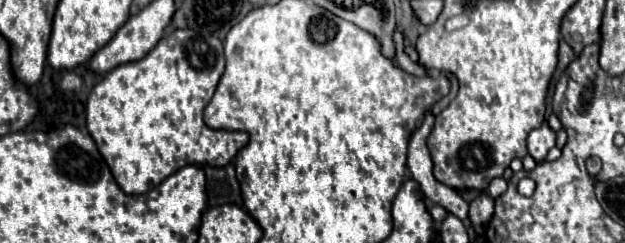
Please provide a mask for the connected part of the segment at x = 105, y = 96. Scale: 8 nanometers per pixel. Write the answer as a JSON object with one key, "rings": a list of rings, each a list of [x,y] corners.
{"rings":[[[174,29],[140,61],[112,69],[90,93],[86,129],[128,195],[144,195],[186,165],[224,167],[248,143],[242,131],[208,129],[202,113],[224,73],[220,39],[192,29]]]}

